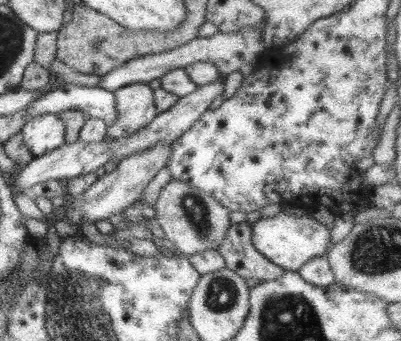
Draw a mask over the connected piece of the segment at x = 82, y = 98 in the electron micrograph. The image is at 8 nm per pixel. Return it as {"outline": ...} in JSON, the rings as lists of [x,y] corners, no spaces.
{"outline":[[[62,82],[58,88],[34,100],[26,109],[28,118],[40,114],[57,115],[64,111],[80,111],[88,114],[89,118],[103,120],[108,126],[116,122],[114,93],[98,86]]]}

